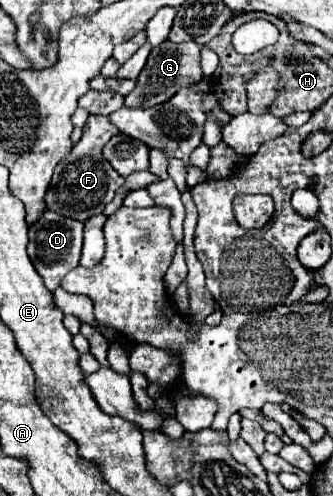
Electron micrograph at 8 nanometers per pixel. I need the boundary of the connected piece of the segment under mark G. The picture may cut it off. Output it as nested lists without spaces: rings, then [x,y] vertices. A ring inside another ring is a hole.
[[[167,40],[159,44],[159,48],[153,48],[143,72],[137,78],[137,86],[125,96],[125,106],[127,108],[151,108],[151,106],[167,102],[173,94],[179,92],[179,88],[199,82],[203,78],[203,72],[199,66],[199,52],[201,52],[201,46],[195,44],[193,40],[181,42],[181,44],[173,44]]]

